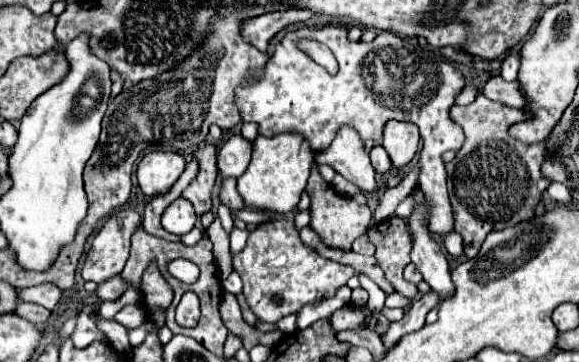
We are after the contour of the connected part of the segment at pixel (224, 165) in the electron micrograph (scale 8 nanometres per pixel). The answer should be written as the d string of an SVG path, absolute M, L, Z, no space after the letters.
M242 135L230 137L218 153L220 177L222 179L240 177L250 163L250 153L252 153L252 143L250 141L246 141Z

